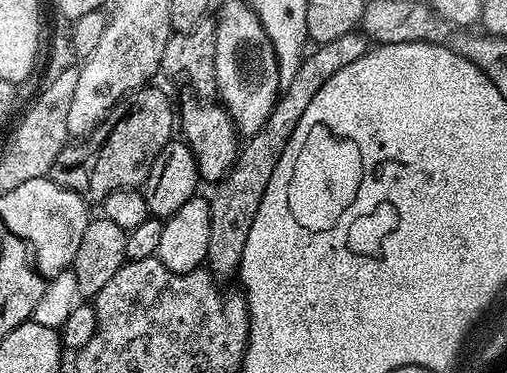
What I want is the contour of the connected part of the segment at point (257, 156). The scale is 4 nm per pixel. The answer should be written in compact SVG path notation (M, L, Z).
M274 111L265 128L246 144L249 145L246 149L244 146L240 150L237 164L230 170L229 176L214 188L215 195L210 198L211 238L206 262L218 278L238 276L251 223L255 223L259 203L263 203L263 195L271 183L271 175L275 175L275 167L279 167L279 159L283 159L283 151L289 146L289 138L297 127L294 114L281 112Z

